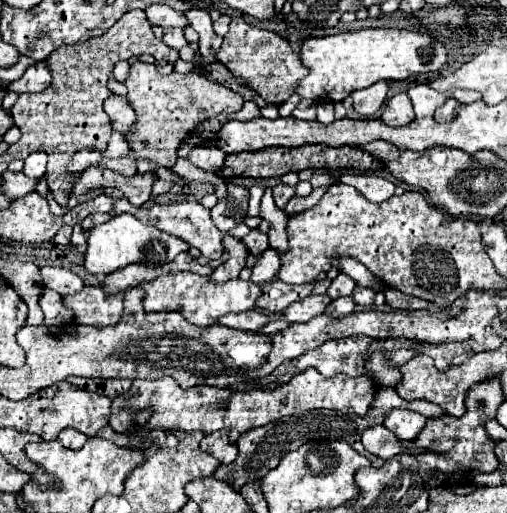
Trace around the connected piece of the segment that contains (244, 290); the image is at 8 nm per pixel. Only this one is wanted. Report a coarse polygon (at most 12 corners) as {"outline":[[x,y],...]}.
{"outline":[[192,272],[158,276],[138,288],[146,312],[180,312],[212,326],[254,310],[252,280],[214,284]]}

